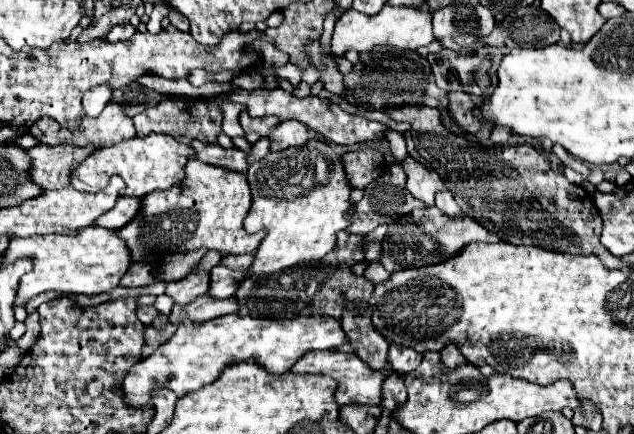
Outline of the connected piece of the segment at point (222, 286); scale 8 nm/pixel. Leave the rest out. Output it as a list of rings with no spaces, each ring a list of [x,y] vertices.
[[[213,267],[211,269],[211,283],[209,283],[209,297],[213,299],[229,299],[235,295],[235,279],[245,279],[247,273],[231,271],[227,267]]]

